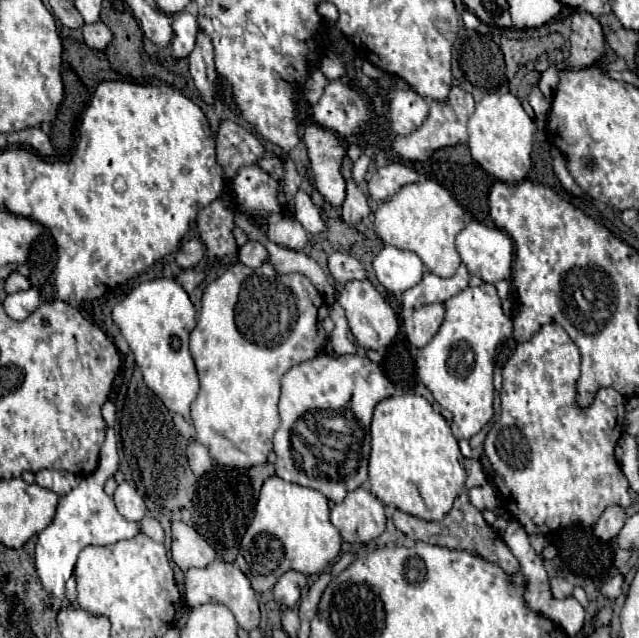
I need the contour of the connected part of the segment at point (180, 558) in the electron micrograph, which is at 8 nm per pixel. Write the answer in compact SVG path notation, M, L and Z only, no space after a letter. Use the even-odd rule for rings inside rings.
M173 521L171 535L171 557L183 571L191 567L207 567L213 559L217 559L215 549L187 523Z

